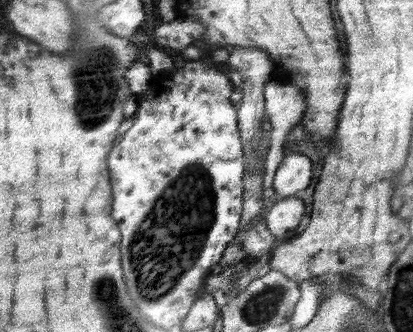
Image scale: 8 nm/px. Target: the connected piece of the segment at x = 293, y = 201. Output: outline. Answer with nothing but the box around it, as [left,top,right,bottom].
[265,196,304,243]

